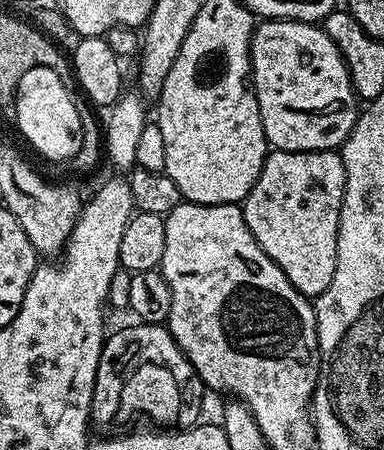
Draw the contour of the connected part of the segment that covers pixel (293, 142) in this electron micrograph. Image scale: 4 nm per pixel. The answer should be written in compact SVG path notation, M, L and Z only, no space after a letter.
M264 20L257 23L252 33L252 88L256 91L262 126L268 143L273 149L281 152L327 152L339 149L343 145L344 139L350 134L350 130L354 130L356 120L361 113L361 109L356 108L358 97L350 82L346 62L342 58L338 46L334 46L334 42L330 42L330 34L326 34L319 23L307 24L301 20Z

